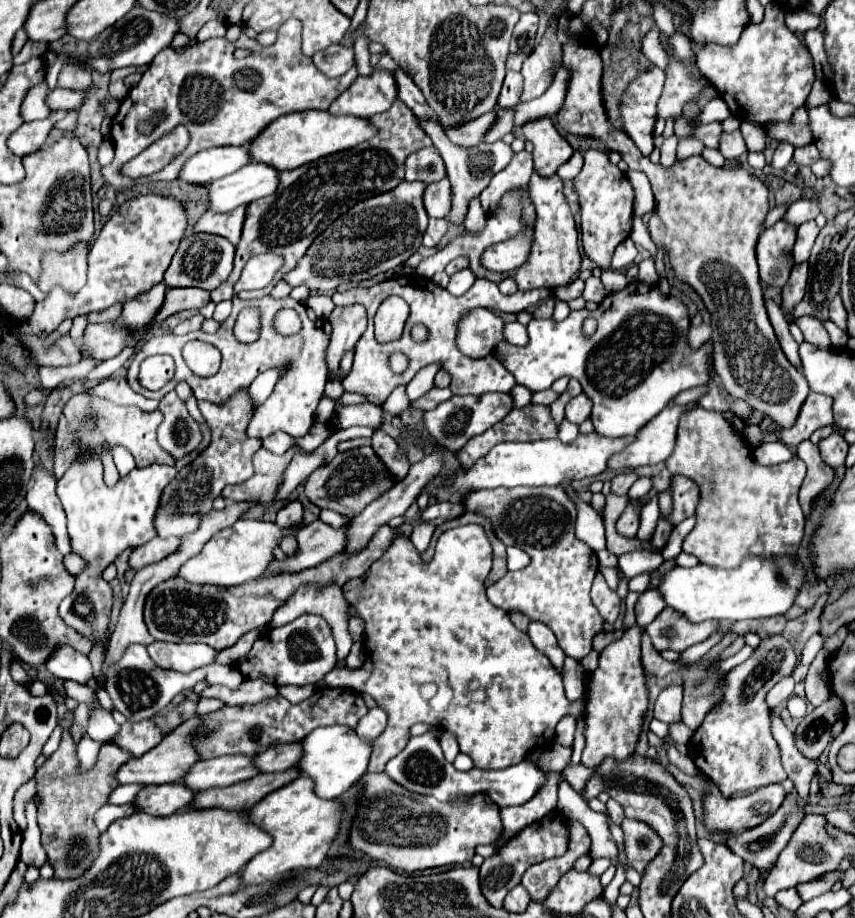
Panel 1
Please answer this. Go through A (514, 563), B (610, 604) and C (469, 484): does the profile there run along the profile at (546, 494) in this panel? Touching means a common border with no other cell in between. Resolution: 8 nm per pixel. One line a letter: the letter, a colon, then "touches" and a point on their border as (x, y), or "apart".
A: touches (521, 551)
B: touches (592, 599)
C: touches (515, 486)

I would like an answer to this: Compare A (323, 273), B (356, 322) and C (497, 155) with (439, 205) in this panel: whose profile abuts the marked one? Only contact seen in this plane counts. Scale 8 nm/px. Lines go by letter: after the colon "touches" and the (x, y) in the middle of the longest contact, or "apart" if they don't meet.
A: touches (423, 201)
B: apart
C: touches (451, 194)

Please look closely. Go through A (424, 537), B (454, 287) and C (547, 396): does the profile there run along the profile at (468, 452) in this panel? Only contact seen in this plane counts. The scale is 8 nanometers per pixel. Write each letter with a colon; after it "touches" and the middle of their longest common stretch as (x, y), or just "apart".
A: apart
B: apart
C: touches (541, 403)

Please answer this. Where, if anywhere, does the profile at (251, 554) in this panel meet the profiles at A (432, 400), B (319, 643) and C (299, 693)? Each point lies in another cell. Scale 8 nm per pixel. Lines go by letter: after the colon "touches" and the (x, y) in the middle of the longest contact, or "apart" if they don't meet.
A: apart
B: apart
C: apart

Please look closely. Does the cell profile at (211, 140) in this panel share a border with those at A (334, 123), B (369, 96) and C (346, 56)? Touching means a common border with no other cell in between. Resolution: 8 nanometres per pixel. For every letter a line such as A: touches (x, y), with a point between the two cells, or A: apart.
A: touches (284, 115)
B: touches (342, 93)
C: touches (327, 74)

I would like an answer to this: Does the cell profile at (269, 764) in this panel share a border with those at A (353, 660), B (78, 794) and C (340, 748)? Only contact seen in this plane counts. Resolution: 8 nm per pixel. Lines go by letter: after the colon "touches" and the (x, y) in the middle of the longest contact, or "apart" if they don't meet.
A: apart
B: apart
C: touches (301, 754)

